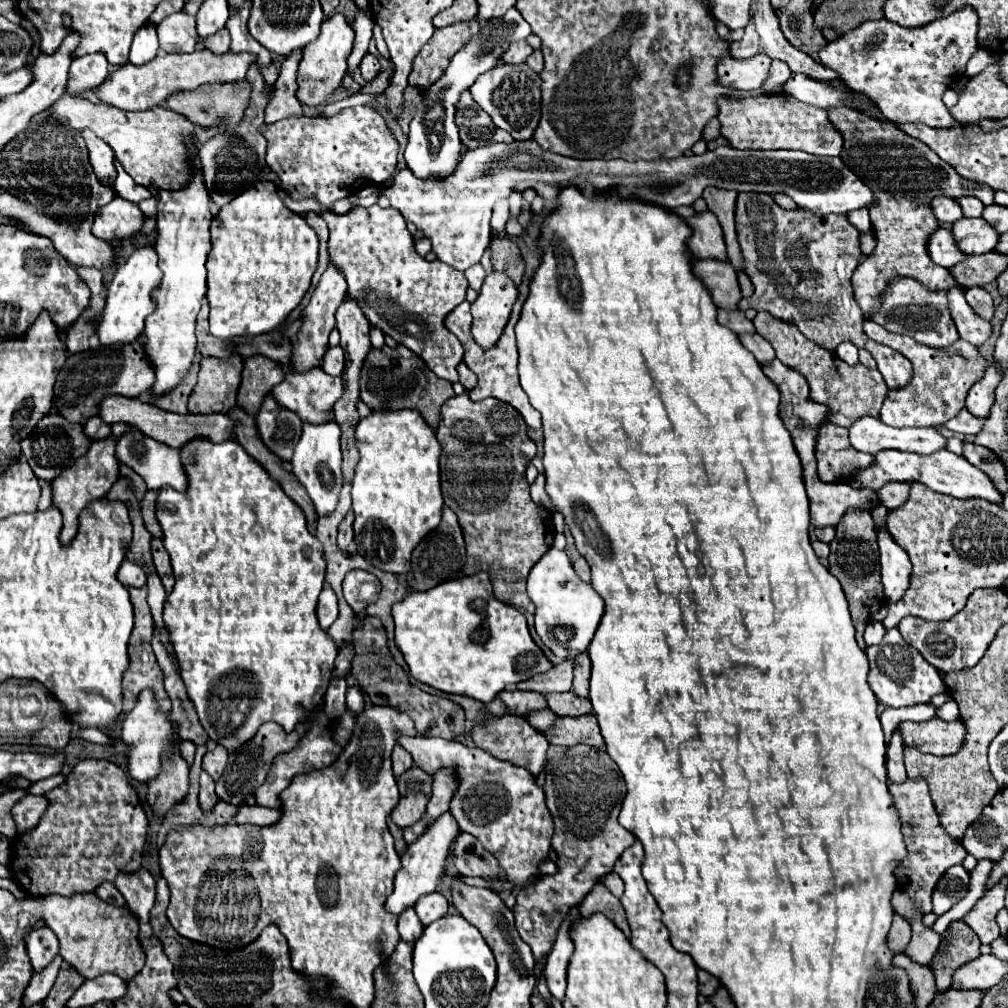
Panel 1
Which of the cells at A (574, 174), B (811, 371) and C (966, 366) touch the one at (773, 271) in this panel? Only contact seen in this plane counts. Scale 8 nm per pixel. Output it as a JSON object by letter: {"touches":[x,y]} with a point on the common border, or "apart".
{"A":{"touches":[821,215]},"B":{"touches":[798,329]},"C":{"touches":[892,349]}}

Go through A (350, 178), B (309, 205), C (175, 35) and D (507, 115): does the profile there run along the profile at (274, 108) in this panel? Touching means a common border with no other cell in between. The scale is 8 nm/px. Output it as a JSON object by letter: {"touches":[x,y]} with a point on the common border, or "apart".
{"A":{"touches":[283,119]},"B":"apart","C":"apart","D":"apart"}

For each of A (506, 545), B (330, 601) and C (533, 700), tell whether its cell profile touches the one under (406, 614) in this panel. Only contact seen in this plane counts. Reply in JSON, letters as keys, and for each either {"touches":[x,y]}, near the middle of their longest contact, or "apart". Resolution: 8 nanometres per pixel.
{"A":{"touches":[493,591]},"B":"apart","C":{"touches":[505,689]}}

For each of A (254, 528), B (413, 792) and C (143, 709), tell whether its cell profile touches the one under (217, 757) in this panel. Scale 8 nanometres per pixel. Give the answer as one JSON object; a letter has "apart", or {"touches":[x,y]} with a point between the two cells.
{"A":{"touches":[221,745]},"B":"apart","C":"apart"}

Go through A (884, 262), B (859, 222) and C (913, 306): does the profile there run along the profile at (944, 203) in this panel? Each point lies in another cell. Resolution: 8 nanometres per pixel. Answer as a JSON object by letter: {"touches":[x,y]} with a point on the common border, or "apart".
{"A":{"touches":[935,197]},"B":"apart","C":"apart"}

